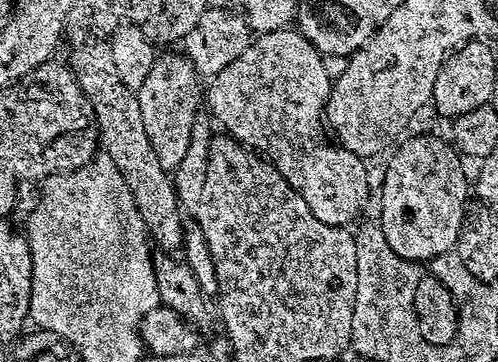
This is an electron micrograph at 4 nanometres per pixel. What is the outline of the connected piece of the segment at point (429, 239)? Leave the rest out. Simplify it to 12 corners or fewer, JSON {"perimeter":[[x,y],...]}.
{"perimeter":[[413,137],[385,169],[396,255],[456,250],[471,181],[452,144]]}

